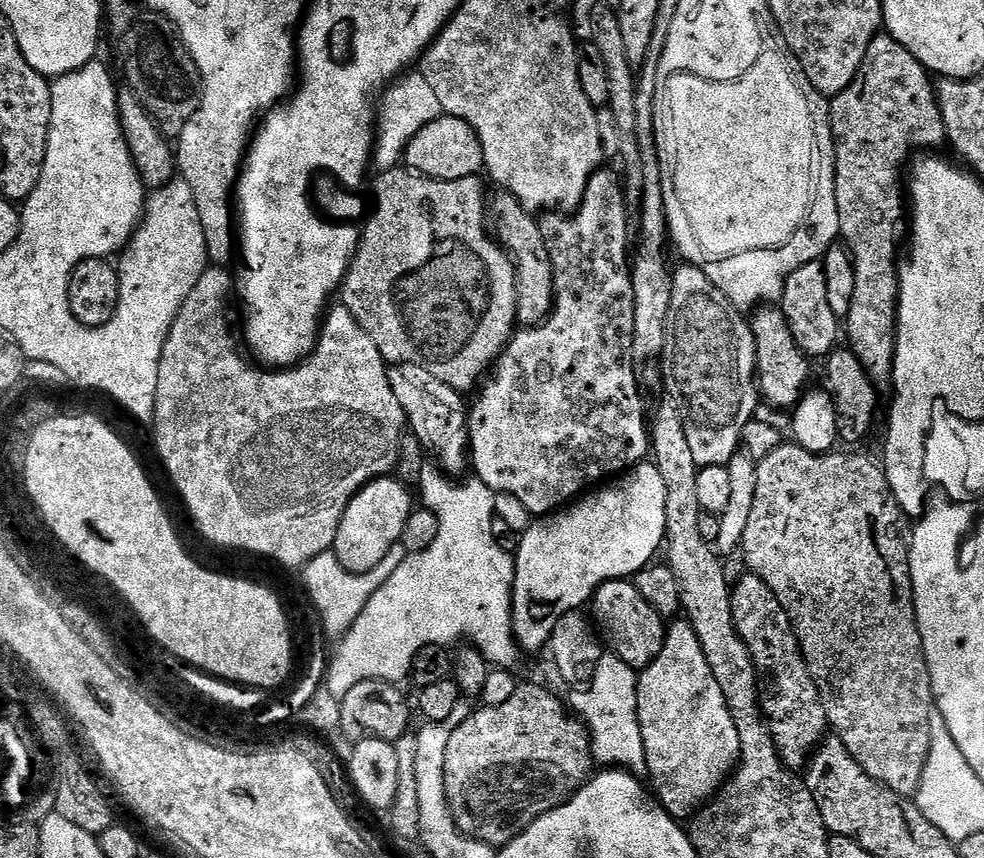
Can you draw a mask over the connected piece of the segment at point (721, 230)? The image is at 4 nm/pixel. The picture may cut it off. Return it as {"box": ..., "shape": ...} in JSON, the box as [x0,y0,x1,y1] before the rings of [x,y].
{"box":[654,49,812,253],"shape":[[[771,49],[765,51],[740,84],[704,84],[704,80],[688,80],[688,76],[668,80],[668,84],[660,88],[660,104],[654,102],[654,131],[657,128],[660,128],[660,142],[656,148],[664,148],[664,152],[668,152],[668,160],[672,160],[672,168],[676,168],[676,188],[680,188],[680,200],[684,200],[684,209],[691,217],[692,228],[695,228],[700,244],[708,251],[727,253],[743,248],[765,247],[767,244],[783,245],[790,242],[793,234],[803,226],[809,211],[808,164],[812,164],[812,120],[808,120],[804,96],[796,92],[796,84],[792,84],[792,76],[788,76],[788,68],[784,68],[784,60],[780,60],[776,52]]]}

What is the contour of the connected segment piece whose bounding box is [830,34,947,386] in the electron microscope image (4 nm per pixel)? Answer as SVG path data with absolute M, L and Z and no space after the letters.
M877 34L873 38L856 77L841 93L831 97L830 105L838 222L843 243L852 255L854 266L854 302L850 302L850 314L846 318L846 344L858 362L862 362L872 383L888 386L892 382L896 349L896 299L900 293L898 257L906 240L906 184L903 179L900 181L900 175L903 172L905 175L906 165L914 154L921 150L939 149L936 147L945 143L946 126L936 97L936 84L928 69L918 62L918 58L914 58L914 54L910 54L910 50L906 50L906 46L887 34Z

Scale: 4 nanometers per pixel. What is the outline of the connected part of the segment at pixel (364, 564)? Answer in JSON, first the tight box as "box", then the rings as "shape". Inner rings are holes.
{"box":[334,478,414,573],"shape":[[[396,478],[371,480],[350,502],[338,526],[334,551],[338,562],[348,571],[361,573],[373,570],[386,558],[390,548],[400,542],[406,518],[414,511],[409,485]]]}

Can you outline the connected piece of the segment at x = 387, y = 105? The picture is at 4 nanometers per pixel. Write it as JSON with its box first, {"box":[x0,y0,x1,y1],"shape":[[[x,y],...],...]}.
{"box":[374,70,442,172],"shape":[[[412,70],[407,74],[401,75],[383,93],[382,99],[378,104],[378,131],[374,145],[374,164],[380,172],[389,172],[390,169],[397,167],[404,159],[406,146],[422,126],[434,122],[442,114],[438,97],[434,95],[434,90],[430,82],[419,71]]]}

